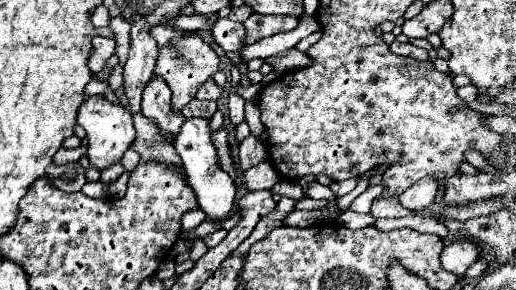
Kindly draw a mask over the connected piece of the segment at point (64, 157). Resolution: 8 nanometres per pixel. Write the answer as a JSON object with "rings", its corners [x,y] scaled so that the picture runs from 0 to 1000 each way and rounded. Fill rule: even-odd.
{"rings":[[[163,503],[147,510],[147,517],[128,517],[128,510],[120,510],[120,517],[112,517],[112,531],[109,531],[109,545],[101,552],[101,566],[109,566],[109,572],[128,572],[128,566],[136,566],[140,552],[155,552],[159,538],[167,538],[167,510],[163,510]]]}

